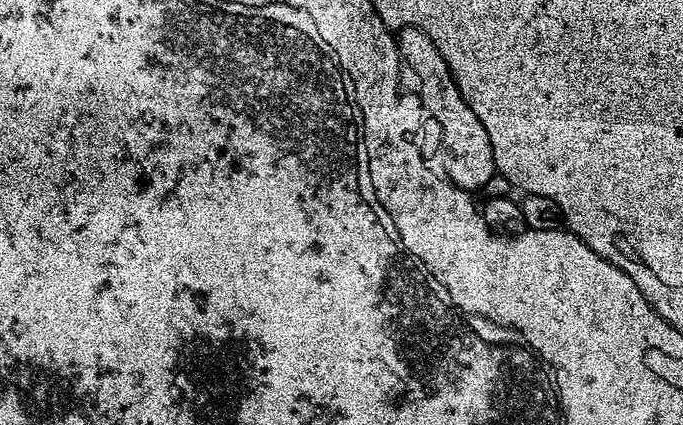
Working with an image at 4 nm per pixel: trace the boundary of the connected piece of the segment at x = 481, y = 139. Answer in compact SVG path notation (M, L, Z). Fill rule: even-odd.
M410 44L412 54L403 54L401 61L405 69L410 70L418 82L420 100L425 110L434 118L441 130L446 134L443 142L444 158L442 160L443 173L457 188L464 191L476 192L484 187L497 175L493 146L485 126L478 116L470 110L470 106L462 98L455 80L452 79L447 64L437 48L420 44ZM418 46L419 48L416 48Z

